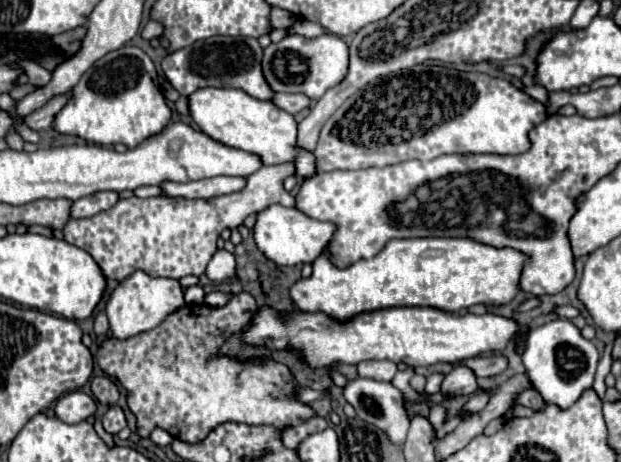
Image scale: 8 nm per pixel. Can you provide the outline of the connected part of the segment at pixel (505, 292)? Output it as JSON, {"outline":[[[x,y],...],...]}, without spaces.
{"outline":[[[403,238],[403,240],[389,240],[377,256],[369,260],[359,260],[345,270],[333,266],[325,258],[325,254],[321,254],[313,264],[311,278],[301,278],[299,282],[295,282],[289,288],[289,294],[297,310],[325,312],[341,322],[361,312],[373,312],[391,306],[433,306],[453,314],[473,304],[485,304],[485,306],[509,304],[521,290],[519,278],[525,262],[527,262],[527,254],[521,254],[519,250],[485,246],[471,238]]]}

